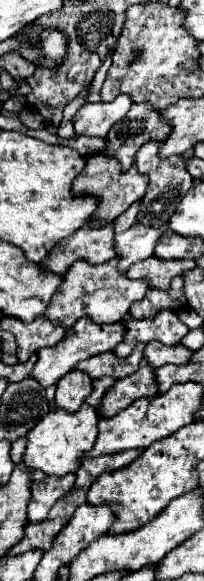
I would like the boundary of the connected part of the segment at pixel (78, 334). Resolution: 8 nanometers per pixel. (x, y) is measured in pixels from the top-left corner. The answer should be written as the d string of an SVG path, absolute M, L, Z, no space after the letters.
M85 317L79 319L73 329L69 329L63 337L63 341L59 341L59 345L55 347L47 347L47 349L39 349L37 353L37 363L31 371L29 377L33 377L35 381L39 381L41 387L51 387L59 381L59 377L63 377L65 373L69 373L75 363L89 359L93 355L105 353L105 351L113 351L113 347L123 341L123 333L125 333L125 325L123 323L111 323L111 325L99 325L93 321L87 321Z

